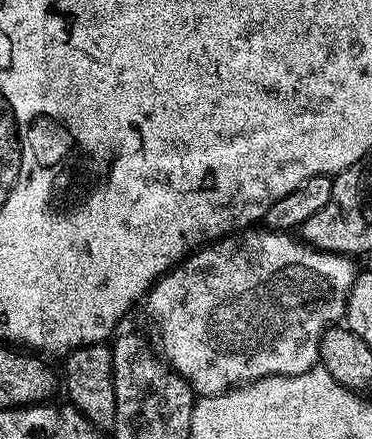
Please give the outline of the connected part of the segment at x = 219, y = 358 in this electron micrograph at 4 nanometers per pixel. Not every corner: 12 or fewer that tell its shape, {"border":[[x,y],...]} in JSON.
{"border":[[246,228],[143,307],[212,396],[318,365],[354,259]]}

